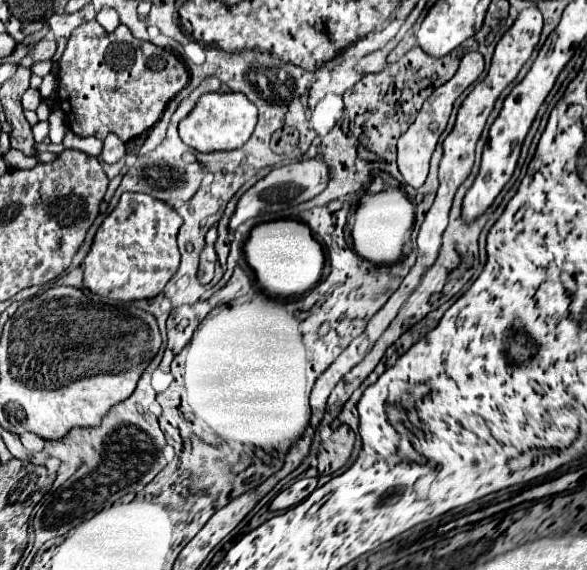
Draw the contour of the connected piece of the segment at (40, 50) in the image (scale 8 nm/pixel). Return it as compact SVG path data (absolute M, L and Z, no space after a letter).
M43 38L41 42L37 42L31 52L21 60L23 66L31 66L39 60L51 60L53 54L55 54L55 48L57 48L57 42L53 38Z

